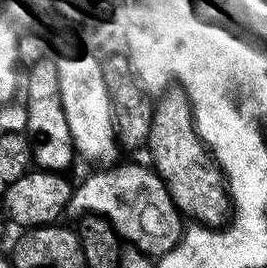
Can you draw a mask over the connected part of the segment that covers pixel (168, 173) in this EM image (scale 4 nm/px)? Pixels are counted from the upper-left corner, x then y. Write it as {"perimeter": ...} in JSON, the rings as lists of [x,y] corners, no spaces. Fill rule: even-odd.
{"perimeter":[[[169,86],[155,100],[146,151],[152,154],[152,160],[150,160],[151,166],[166,185],[170,197],[176,202],[176,208],[181,213],[185,216],[190,215],[194,218],[192,220],[202,225],[220,225],[229,218],[230,196],[224,173],[220,170],[216,160],[212,158],[208,148],[200,140],[200,135],[196,131],[196,123],[192,120],[192,107],[188,104],[188,95],[185,91],[181,91],[179,86]]]}

